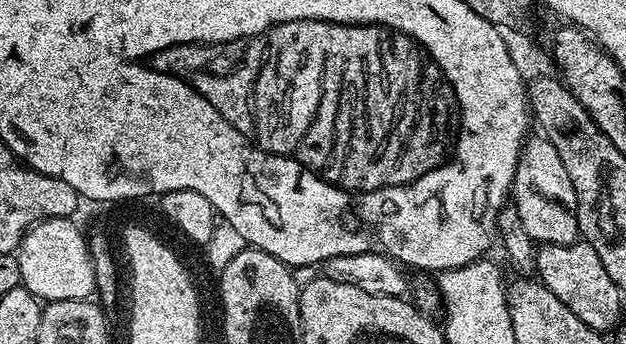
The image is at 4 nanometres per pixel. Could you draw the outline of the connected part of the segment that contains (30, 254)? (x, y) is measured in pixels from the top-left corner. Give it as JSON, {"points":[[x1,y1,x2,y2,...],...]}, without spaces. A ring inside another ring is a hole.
{"points":[[49,219,36,223,22,238,17,256,20,265,21,286,46,303,68,301,71,295,87,294,96,288,91,278,93,258,86,259,88,239,77,239,66,223,51,223]]}

